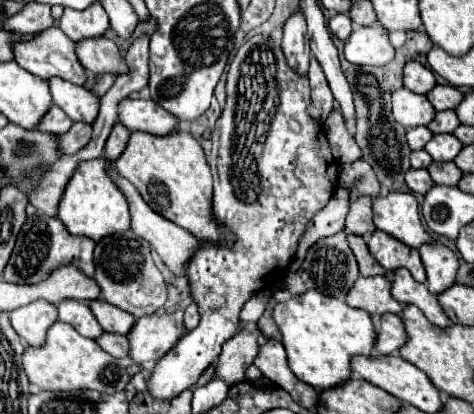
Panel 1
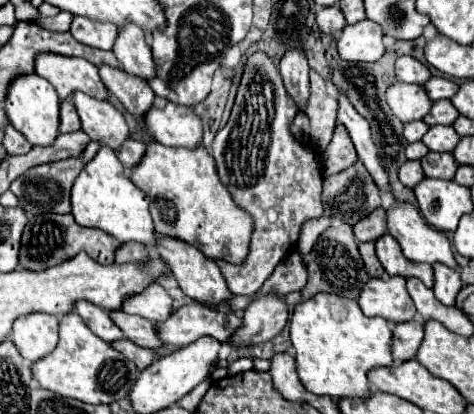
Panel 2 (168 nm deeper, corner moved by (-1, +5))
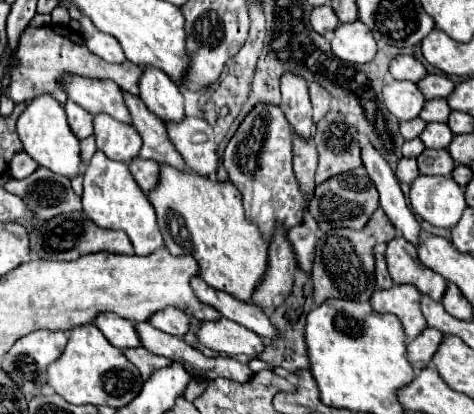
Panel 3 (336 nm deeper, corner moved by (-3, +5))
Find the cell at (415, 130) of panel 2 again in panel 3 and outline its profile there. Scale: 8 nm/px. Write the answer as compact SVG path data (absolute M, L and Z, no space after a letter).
M412 119L412 121L404 121L400 123L400 133L404 135L404 139L414 139L414 137L420 137L420 133L424 131L426 123L422 119Z

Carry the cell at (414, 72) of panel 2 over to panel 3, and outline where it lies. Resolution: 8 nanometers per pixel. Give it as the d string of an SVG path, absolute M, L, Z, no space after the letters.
M398 55L390 63L390 73L394 79L406 79L418 83L424 79L428 73L420 61L416 61L412 55Z

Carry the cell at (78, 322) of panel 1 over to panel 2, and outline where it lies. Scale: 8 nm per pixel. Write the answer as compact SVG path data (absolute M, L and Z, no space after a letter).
M78 301L76 313L84 319L84 323L88 325L88 329L92 333L96 333L100 339L104 339L108 343L118 341L118 339L124 337L120 327L110 319L110 315L104 309L98 309L96 305L86 303L86 301Z

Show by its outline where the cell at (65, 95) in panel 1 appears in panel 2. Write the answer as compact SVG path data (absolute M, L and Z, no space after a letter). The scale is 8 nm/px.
M74 93L72 101L82 119L82 131L92 141L98 141L102 147L110 147L118 153L122 143L130 137L124 115L112 103L86 97L84 93Z

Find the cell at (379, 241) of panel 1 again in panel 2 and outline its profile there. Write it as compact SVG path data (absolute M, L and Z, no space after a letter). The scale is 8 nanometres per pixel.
M384 235L376 241L376 255L388 275L400 275L404 279L416 277L426 287L434 285L434 269L428 263L414 263L404 257L400 243L392 235Z

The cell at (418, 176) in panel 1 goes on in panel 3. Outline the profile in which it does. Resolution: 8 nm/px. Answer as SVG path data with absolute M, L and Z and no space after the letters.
M402 159L402 161L398 163L398 169L396 169L398 181L402 181L402 183L412 183L418 175L420 175L420 171L418 171L418 165L416 165L416 159Z

